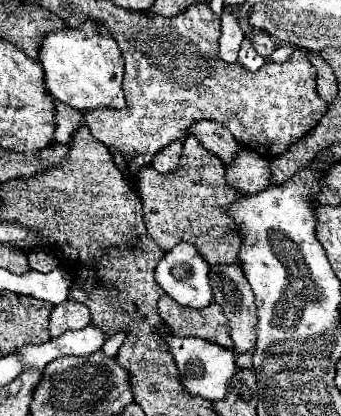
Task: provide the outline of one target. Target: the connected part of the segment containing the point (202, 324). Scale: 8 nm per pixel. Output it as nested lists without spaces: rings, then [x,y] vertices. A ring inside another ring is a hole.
[[[165,294],[159,298],[159,316],[171,326],[175,336],[199,336],[233,350],[229,322],[223,314],[223,308],[215,302],[203,310],[195,310],[175,304],[175,300]]]

